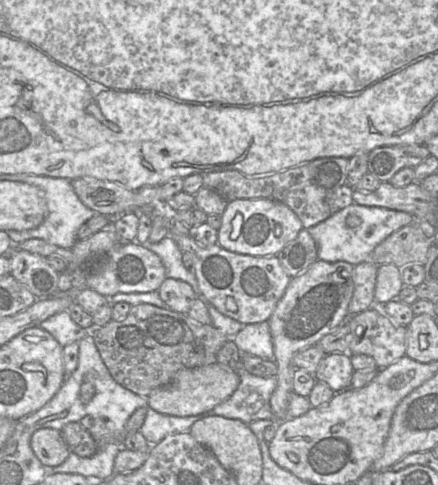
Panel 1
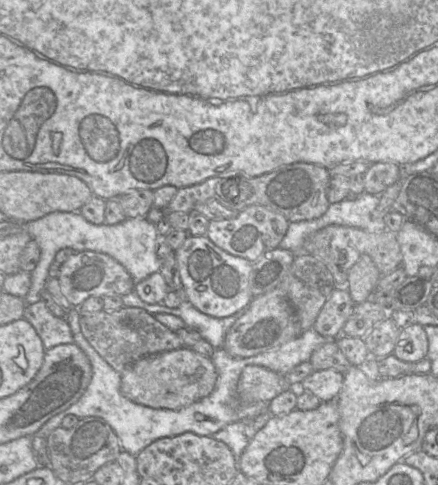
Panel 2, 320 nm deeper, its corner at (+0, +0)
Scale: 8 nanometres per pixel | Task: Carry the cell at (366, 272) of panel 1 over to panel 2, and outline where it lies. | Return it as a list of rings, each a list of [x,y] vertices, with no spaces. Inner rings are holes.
[[[335,287],[320,310],[313,329],[328,339],[342,335],[342,329],[350,317],[355,303],[346,287]]]

